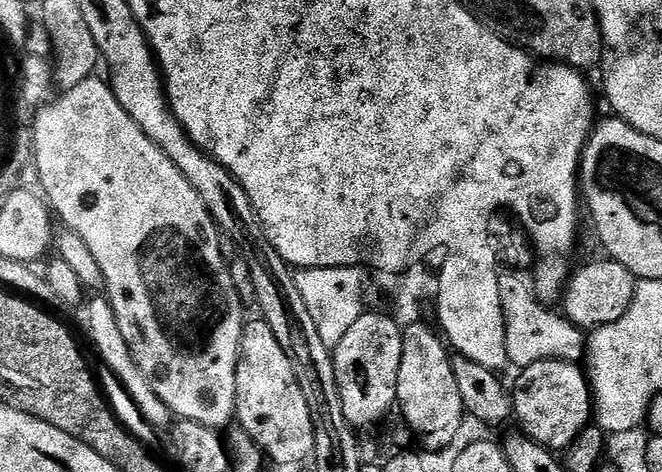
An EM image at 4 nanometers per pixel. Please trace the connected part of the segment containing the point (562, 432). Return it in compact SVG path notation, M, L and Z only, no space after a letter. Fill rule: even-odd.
M567 359L538 361L519 373L516 385L511 385L512 398L511 415L516 416L520 428L527 439L538 442L543 448L567 450L588 427L594 416L592 388L589 384L585 369L578 363L567 364Z

